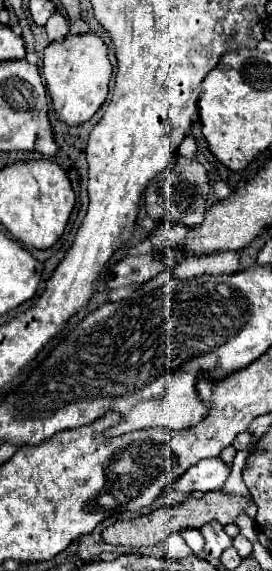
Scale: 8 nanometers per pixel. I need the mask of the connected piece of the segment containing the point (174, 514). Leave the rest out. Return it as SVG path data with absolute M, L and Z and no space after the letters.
M208 491L202 499L188 497L184 503L180 503L176 507L162 507L162 509L152 511L150 515L142 515L142 517L136 517L136 519L126 519L126 521L116 521L114 525L110 525L102 531L102 541L110 543L110 545L154 547L154 545L164 543L168 539L168 535L174 533L174 531L178 533L182 529L200 529L208 521L220 521L220 525L234 523L236 515L240 511L244 511L246 505L248 505L248 501L244 497L228 495L228 493L222 493L222 491Z

